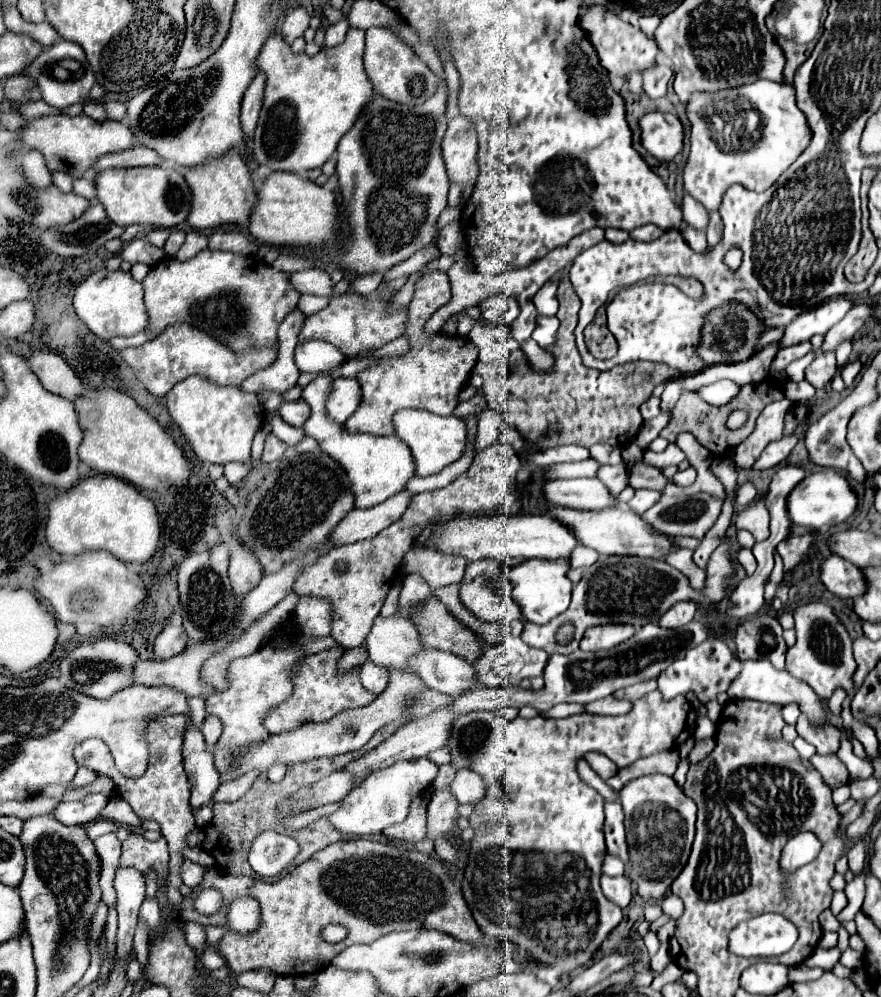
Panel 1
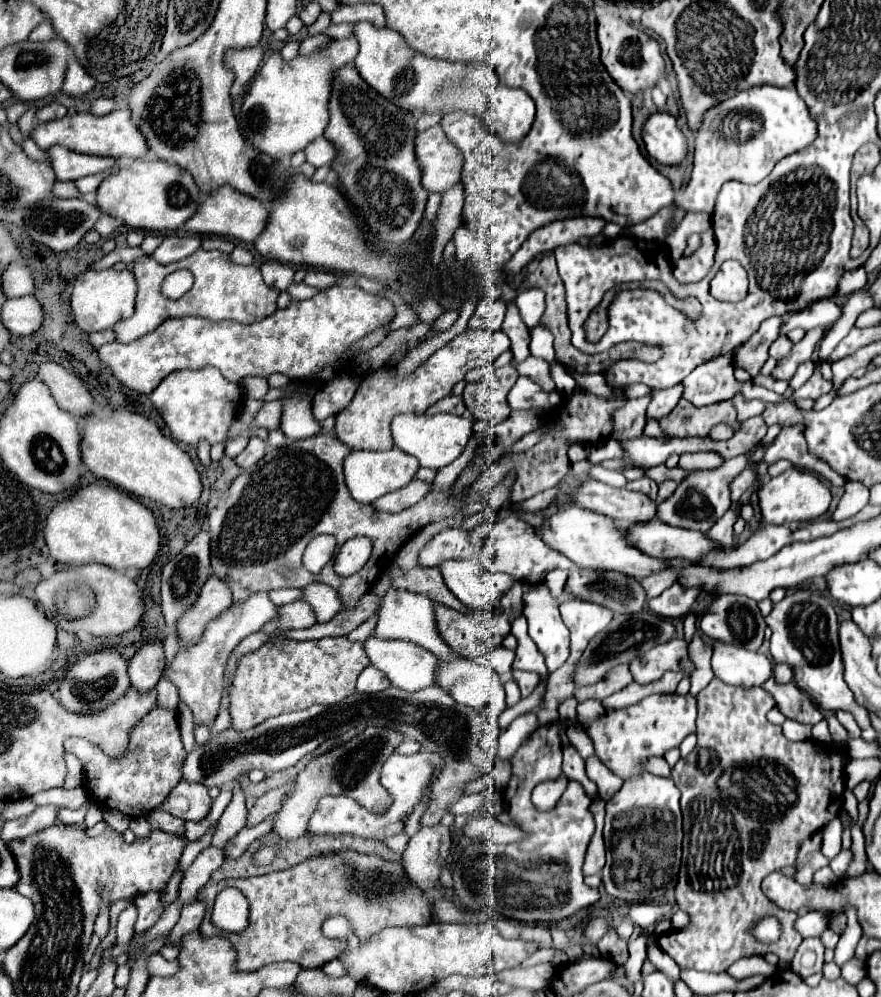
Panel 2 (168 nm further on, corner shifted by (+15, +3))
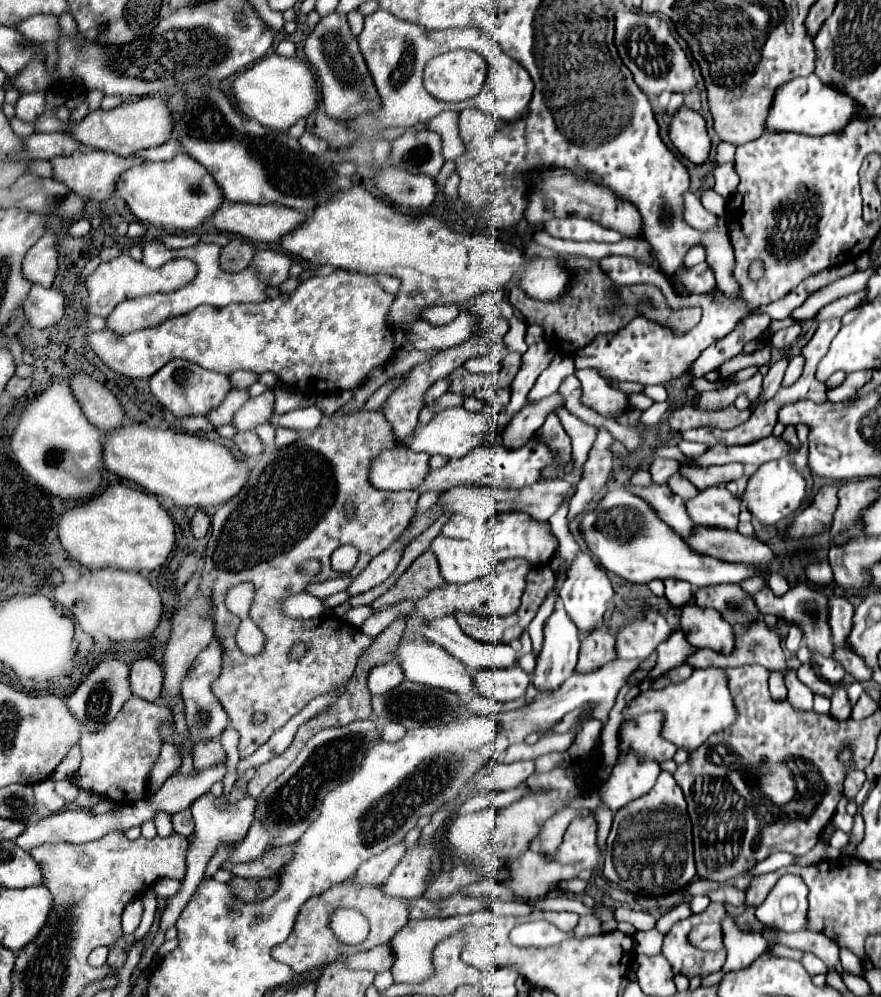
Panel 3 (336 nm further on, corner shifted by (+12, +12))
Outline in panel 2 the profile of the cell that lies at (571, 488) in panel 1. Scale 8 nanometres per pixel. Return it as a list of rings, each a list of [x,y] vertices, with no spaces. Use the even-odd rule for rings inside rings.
[[[585,481],[571,499],[581,507],[613,517],[623,527],[657,519],[657,501],[649,499],[645,493],[613,489],[601,481]]]

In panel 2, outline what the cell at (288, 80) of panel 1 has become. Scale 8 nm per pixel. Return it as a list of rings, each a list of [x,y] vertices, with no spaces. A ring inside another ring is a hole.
[[[349,37],[333,41],[321,53],[311,53],[309,57],[299,55],[291,63],[283,61],[279,53],[273,53],[257,71],[243,97],[239,115],[243,137],[273,159],[283,159],[303,151],[309,141],[323,135],[325,125],[329,123],[327,103],[331,95],[331,71],[351,63],[357,51],[357,39]]]

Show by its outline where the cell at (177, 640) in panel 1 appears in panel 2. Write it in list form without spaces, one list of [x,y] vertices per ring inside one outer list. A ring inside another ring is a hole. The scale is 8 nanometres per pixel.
[[[149,643],[143,645],[135,657],[129,661],[129,679],[131,687],[139,693],[149,693],[155,689],[161,673],[165,669],[165,657],[163,657],[163,645],[161,643]]]

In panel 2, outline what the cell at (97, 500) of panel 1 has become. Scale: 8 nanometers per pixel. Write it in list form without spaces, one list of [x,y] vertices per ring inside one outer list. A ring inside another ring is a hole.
[[[91,483],[53,507],[45,525],[45,541],[51,557],[59,563],[101,563],[117,571],[127,571],[129,567],[145,569],[153,563],[161,535],[153,511],[141,501],[125,491],[119,493],[115,487]]]

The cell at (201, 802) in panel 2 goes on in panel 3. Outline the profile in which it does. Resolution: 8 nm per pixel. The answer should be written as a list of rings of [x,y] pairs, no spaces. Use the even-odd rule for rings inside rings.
[[[208,792],[208,794],[200,796],[198,800],[194,800],[192,806],[190,806],[190,810],[192,810],[192,816],[194,816],[194,822],[196,822],[196,832],[194,832],[194,842],[188,846],[188,856],[186,856],[188,872],[186,872],[186,878],[184,878],[184,882],[182,882],[180,892],[170,900],[168,908],[164,910],[162,918],[160,918],[160,930],[158,930],[156,938],[152,940],[152,944],[144,950],[144,954],[142,954],[136,970],[146,970],[148,964],[152,962],[154,954],[158,952],[158,948],[164,944],[164,932],[166,932],[166,928],[170,928],[170,926],[176,924],[182,908],[190,902],[190,898],[192,898],[194,892],[198,890],[200,880],[204,878],[206,864],[208,864],[208,860],[214,856],[216,848],[218,848],[220,844],[224,844],[224,842],[240,842],[240,840],[246,836],[246,830],[250,828],[250,824],[252,824],[252,820],[254,820],[256,802],[254,802],[254,798],[246,796],[244,800],[240,800],[240,802],[236,802],[236,804],[222,804],[218,798],[212,796],[212,792]]]

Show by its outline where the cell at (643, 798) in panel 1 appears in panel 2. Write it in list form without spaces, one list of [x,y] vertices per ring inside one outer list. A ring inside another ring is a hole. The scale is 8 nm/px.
[[[651,773],[627,779],[607,801],[603,837],[607,849],[603,885],[609,895],[627,901],[643,901],[669,893],[677,881],[683,839],[679,789],[675,783]]]

